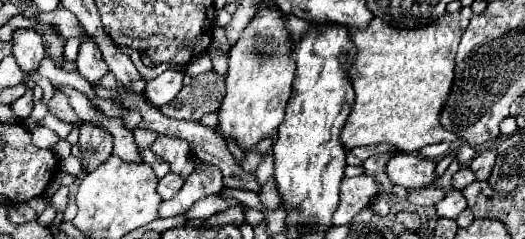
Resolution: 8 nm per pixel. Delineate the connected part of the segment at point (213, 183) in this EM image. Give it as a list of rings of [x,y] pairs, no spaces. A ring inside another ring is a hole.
[[[202,166],[200,170],[194,170],[186,184],[182,186],[180,194],[170,200],[170,202],[162,202],[160,204],[160,216],[168,218],[168,216],[176,216],[182,214],[184,210],[188,210],[198,198],[210,196],[210,194],[218,194],[222,190],[222,172],[216,166]]]

